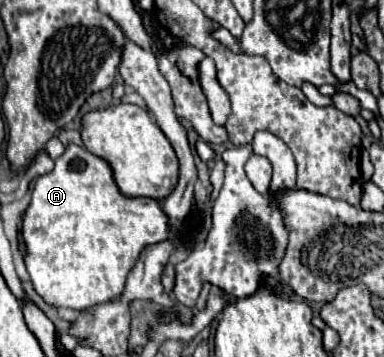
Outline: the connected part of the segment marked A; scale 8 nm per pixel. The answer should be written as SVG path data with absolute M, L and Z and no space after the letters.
M68 145L66 151L56 159L54 169L36 179L36 185L32 189L32 199L30 199L30 205L24 213L24 217L22 217L22 227L20 227L20 241L24 243L24 265L26 265L26 271L30 275L34 291L52 307L68 307L68 309L76 309L76 311L84 311L84 309L90 309L94 305L108 303L108 301L116 299L124 289L126 277L128 277L130 269L134 267L134 261L138 261L138 253L146 245L154 245L154 243L162 241L162 237L166 237L166 217L162 217L160 203L156 199L148 199L148 197L126 197L126 195L122 195L118 191L114 179L112 179L110 165L104 159L92 155L88 149L84 149L80 145Z

